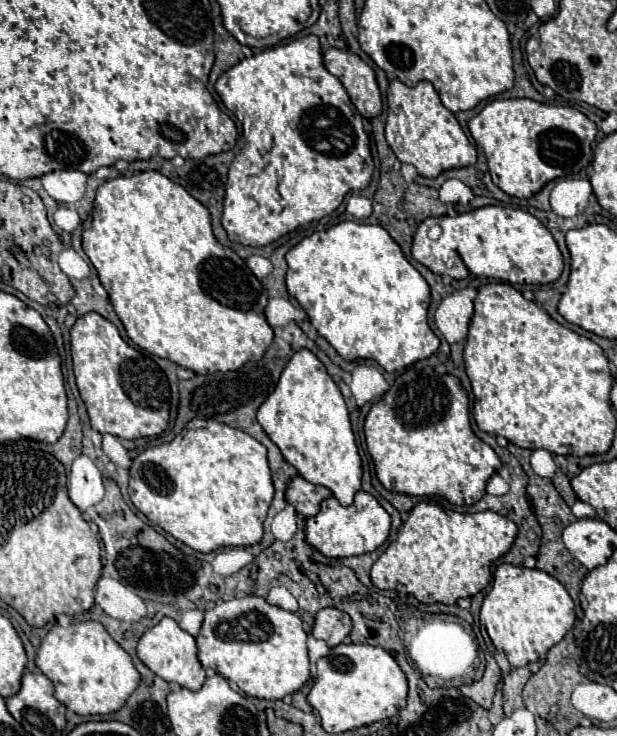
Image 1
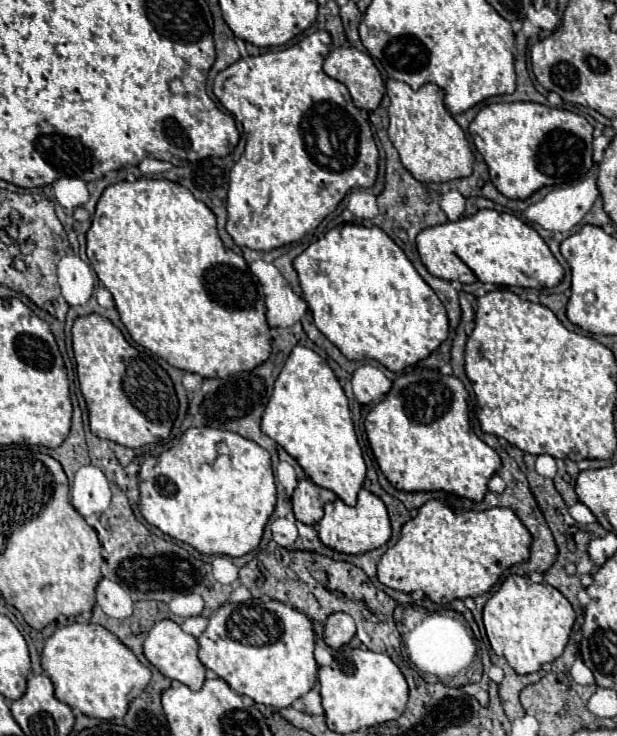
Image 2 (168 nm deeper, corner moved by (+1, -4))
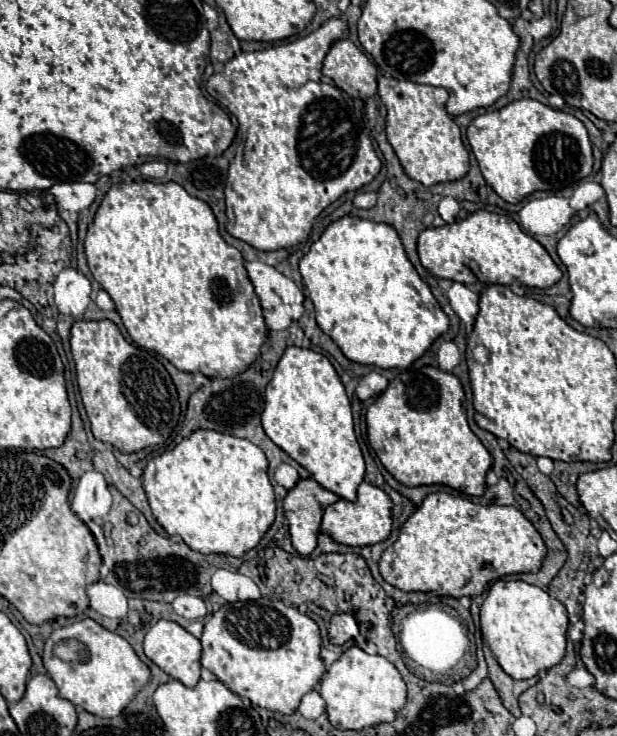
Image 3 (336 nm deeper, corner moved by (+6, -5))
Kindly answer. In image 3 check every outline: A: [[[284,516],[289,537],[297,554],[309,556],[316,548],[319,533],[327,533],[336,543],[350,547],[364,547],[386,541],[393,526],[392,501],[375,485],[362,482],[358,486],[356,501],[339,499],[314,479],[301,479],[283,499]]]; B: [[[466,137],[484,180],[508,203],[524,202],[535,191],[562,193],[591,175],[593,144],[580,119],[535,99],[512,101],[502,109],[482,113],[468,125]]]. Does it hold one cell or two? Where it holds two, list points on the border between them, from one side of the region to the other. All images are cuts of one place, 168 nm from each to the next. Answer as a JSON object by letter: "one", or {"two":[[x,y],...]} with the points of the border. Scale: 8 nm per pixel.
{"A":{"two":[[338,500],[332,502],[323,511],[320,521],[321,531]]},"B":"one"}

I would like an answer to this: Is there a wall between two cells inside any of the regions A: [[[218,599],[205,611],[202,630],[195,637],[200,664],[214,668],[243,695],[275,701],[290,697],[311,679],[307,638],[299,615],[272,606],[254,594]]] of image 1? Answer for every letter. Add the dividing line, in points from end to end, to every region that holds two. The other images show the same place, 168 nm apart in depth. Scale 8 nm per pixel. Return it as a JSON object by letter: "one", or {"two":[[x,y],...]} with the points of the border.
{"A":"one"}

